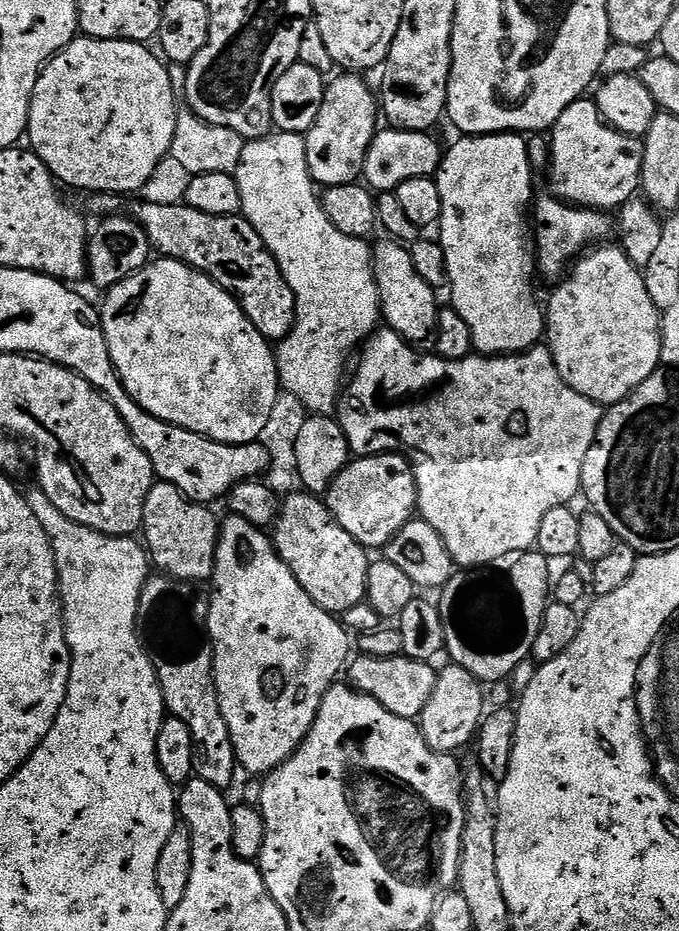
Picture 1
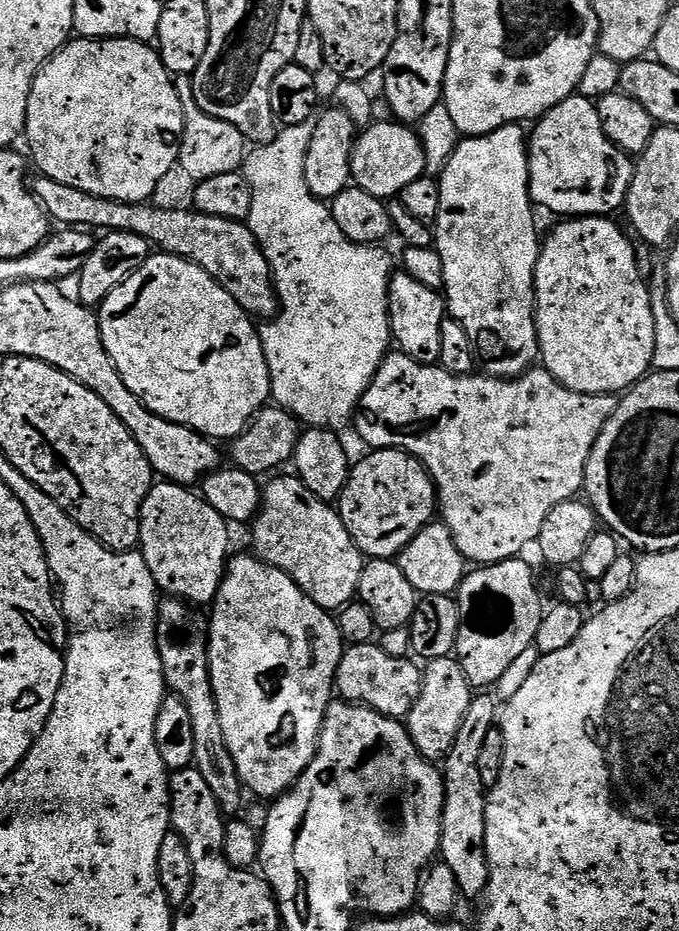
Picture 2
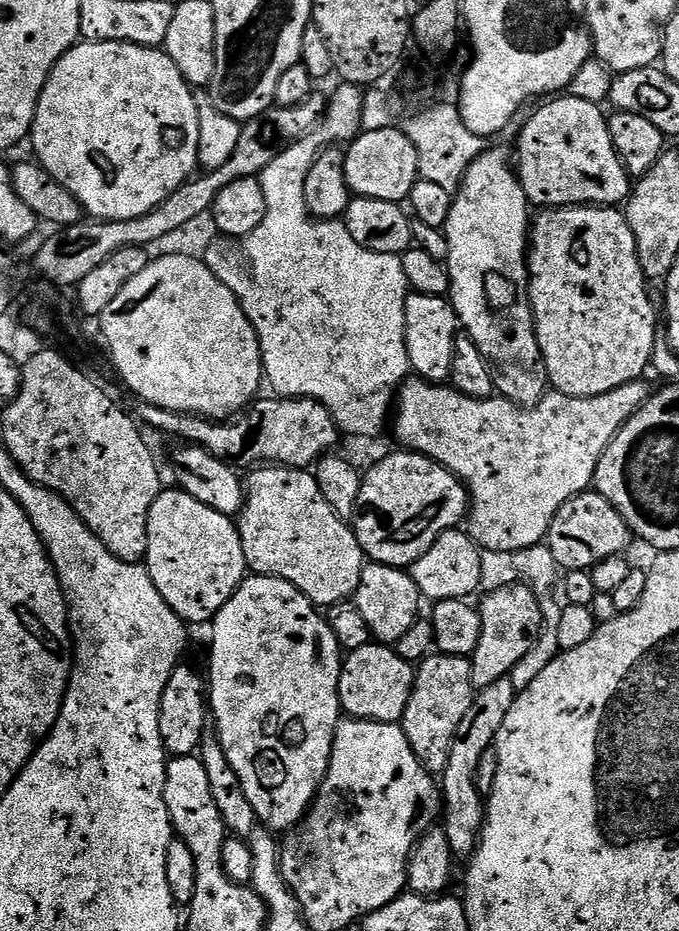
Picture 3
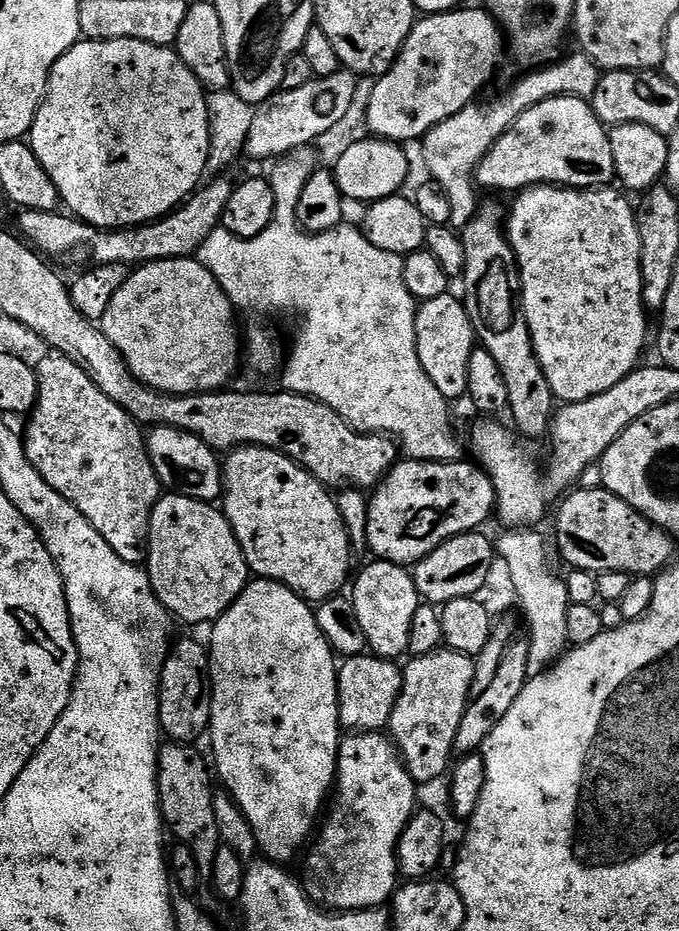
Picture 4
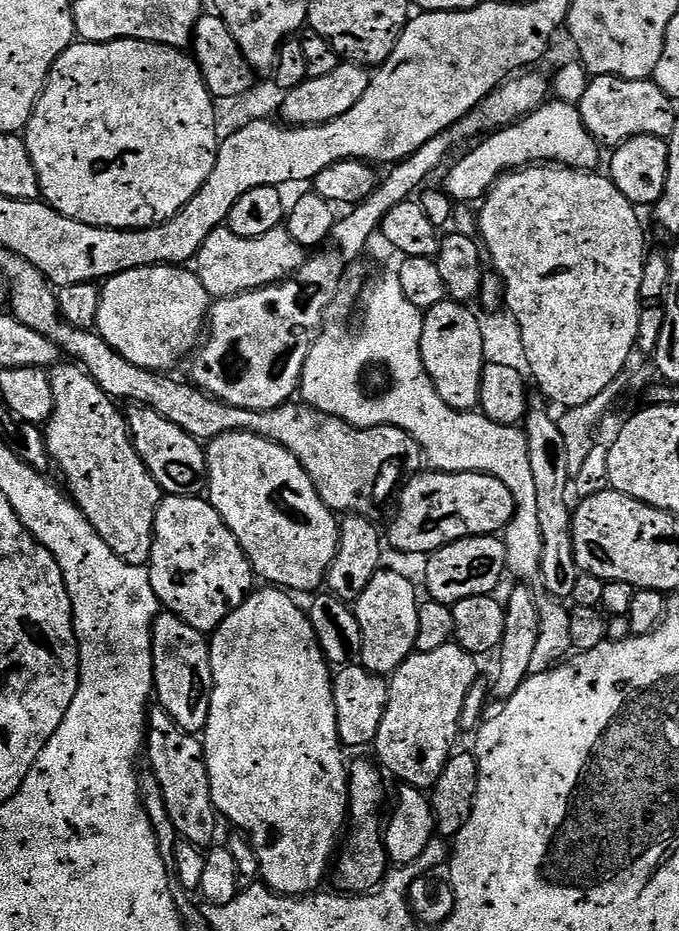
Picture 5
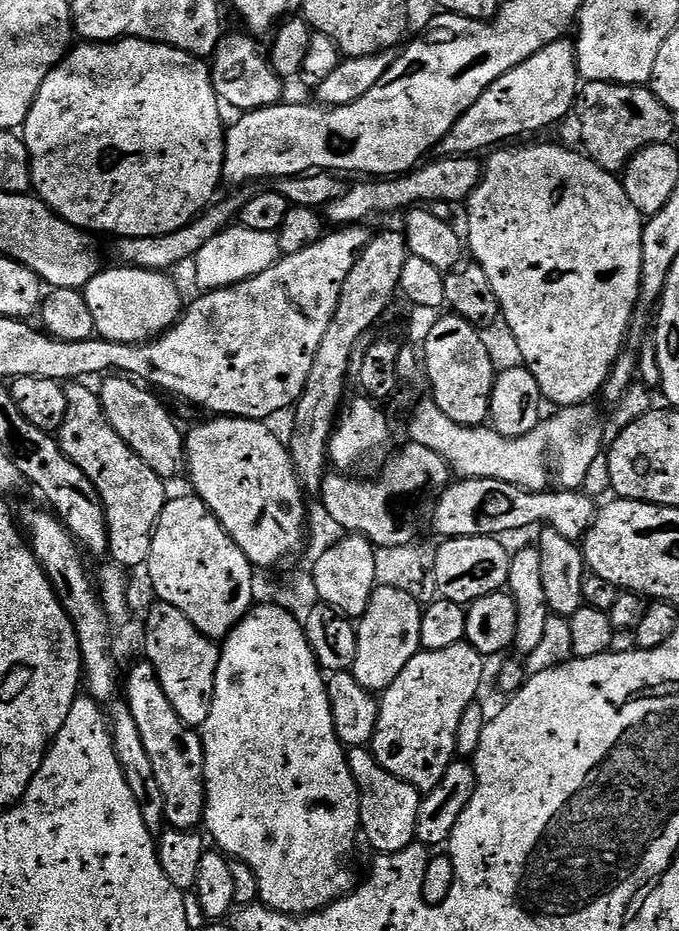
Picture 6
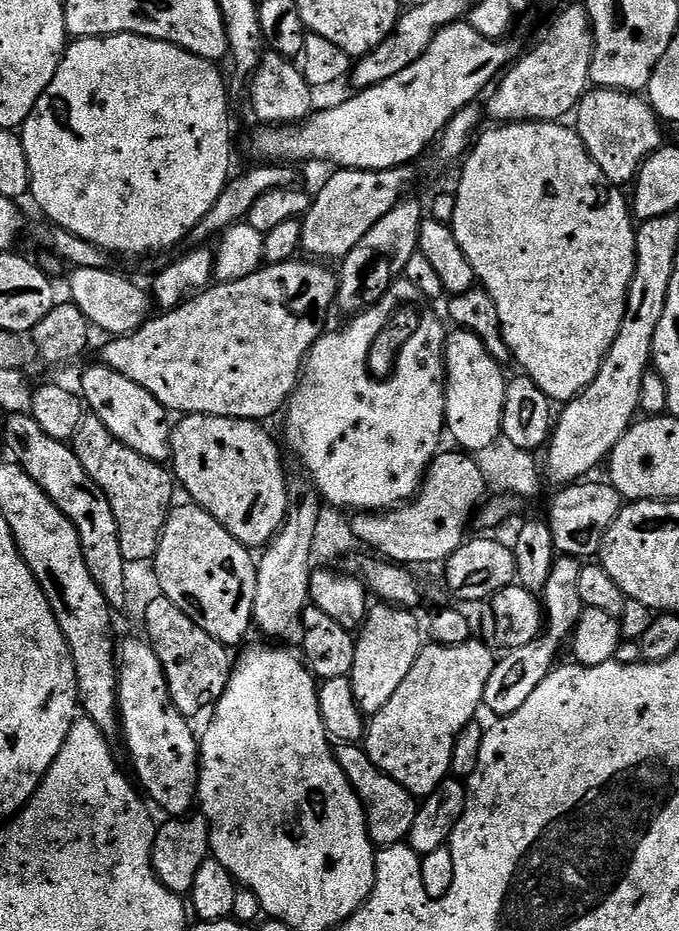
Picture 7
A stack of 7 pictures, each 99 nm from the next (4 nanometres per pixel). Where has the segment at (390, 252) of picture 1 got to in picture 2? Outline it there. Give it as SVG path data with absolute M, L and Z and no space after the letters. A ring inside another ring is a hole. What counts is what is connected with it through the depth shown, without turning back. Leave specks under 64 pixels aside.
M397 271L388 291L388 313L395 347L419 364L435 365L442 354L442 322L446 319L446 300L435 288L422 286L410 274Z

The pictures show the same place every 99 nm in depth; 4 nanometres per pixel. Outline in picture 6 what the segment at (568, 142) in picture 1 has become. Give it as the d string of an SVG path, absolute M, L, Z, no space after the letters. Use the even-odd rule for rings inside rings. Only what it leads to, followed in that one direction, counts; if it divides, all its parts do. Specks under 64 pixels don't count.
M475 155L445 156L435 159L429 164L421 163L403 175L380 178L372 182L376 184L356 184L348 189L345 187L335 199L327 203L327 223L332 226L364 224L375 212L396 212L399 208L407 210L413 206L430 206L436 200L453 206L463 205L480 184L481 161Z

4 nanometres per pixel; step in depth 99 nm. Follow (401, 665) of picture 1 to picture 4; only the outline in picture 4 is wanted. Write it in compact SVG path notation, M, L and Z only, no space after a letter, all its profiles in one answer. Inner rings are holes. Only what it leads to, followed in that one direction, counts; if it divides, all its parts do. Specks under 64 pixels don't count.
M371 654L349 656L339 665L336 681L341 729L380 732L391 725L394 706L398 702L398 694L404 681L404 673L399 663Z

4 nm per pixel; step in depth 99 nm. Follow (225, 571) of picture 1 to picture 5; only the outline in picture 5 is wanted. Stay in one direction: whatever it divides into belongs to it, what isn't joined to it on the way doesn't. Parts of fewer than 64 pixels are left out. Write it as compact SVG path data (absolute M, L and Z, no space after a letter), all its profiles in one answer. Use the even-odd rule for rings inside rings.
M264 586L264 589L253 591L232 613L223 620L216 631L211 633L208 649L210 650L210 666L212 667L212 693L210 694L210 714L202 733L204 746L204 761L208 767L210 778L210 794L212 804L217 813L224 816L233 824L233 829L239 830L252 845L254 854L260 863L259 879L267 884L271 891L281 895L299 898L315 893L316 888L324 880L328 872L328 863L332 860L332 851L336 848L336 839L340 831L345 828L350 816L348 802L348 773L349 765L344 764L345 749L340 743L338 722L336 721L336 707L332 693L333 673L324 651L320 649L318 638L312 629L309 613L304 612L292 600L287 591L275 586Z

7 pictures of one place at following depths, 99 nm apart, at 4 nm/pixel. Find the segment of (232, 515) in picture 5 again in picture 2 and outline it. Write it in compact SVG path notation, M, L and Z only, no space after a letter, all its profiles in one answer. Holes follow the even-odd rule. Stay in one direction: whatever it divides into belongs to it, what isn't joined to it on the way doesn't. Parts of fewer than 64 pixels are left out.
M279 476L272 478L277 480L270 481L263 489L260 511L256 513L255 521L251 525L255 555L286 573L320 608L339 610L345 604L353 603L360 590L360 579L366 563L364 553L356 545L354 538L350 538L339 511L329 501L318 499L302 483L299 476Z

